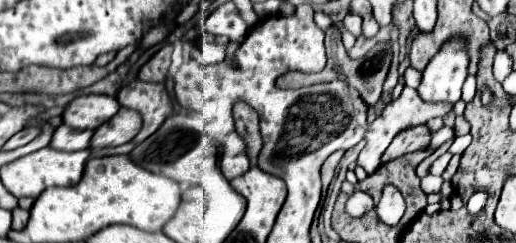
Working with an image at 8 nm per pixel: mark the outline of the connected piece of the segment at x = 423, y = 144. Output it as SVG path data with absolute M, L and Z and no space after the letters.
M417 126L417 128L409 128L405 132L401 132L391 144L389 148L385 150L383 158L381 158L381 164L385 162L391 162L403 154L409 154L409 152L415 152L415 150L421 150L421 148L427 148L431 142L431 132L427 126Z

